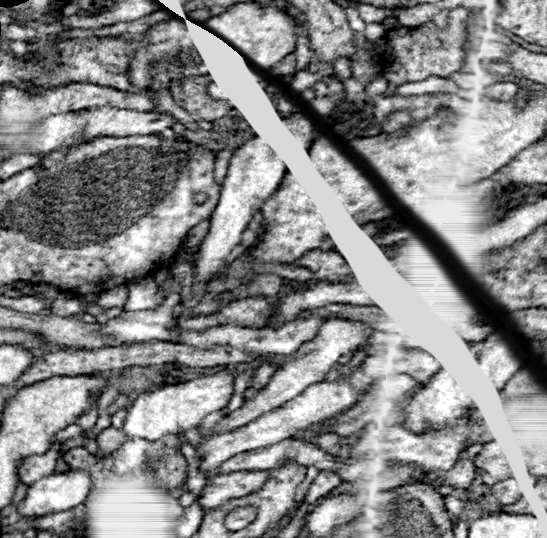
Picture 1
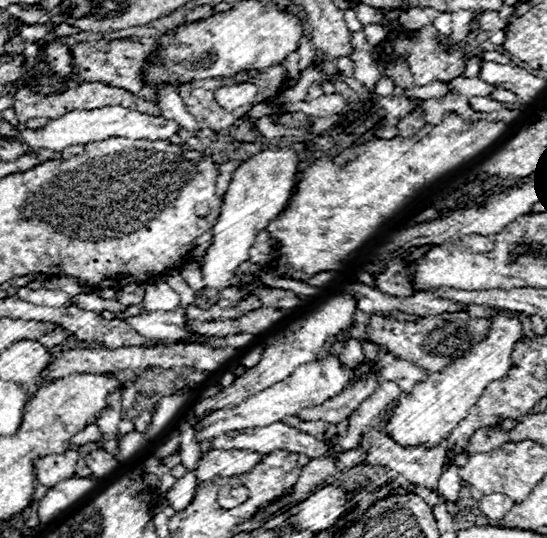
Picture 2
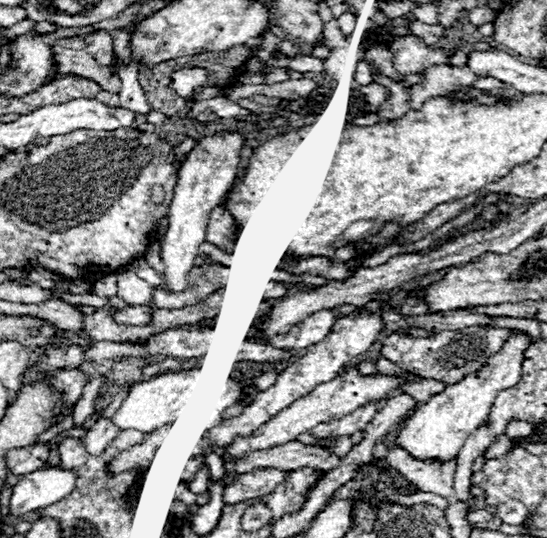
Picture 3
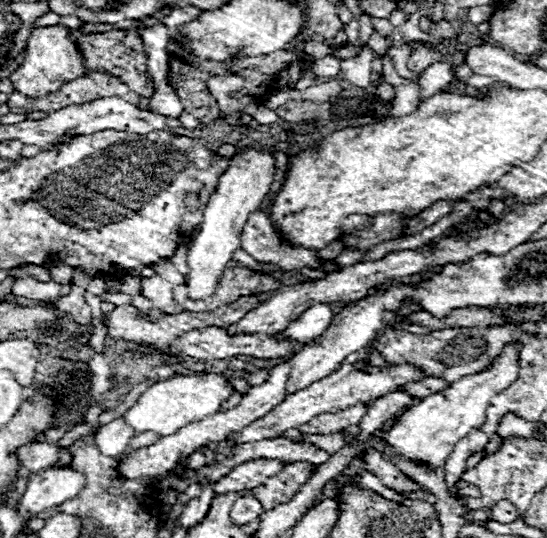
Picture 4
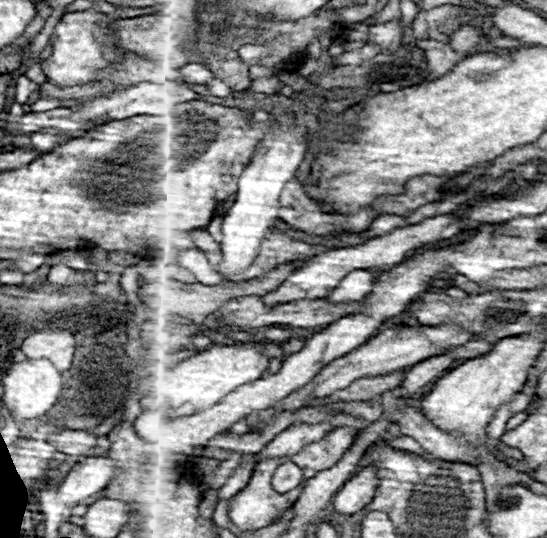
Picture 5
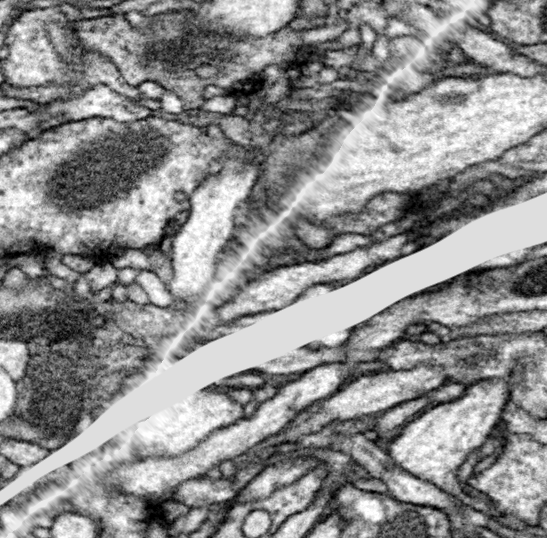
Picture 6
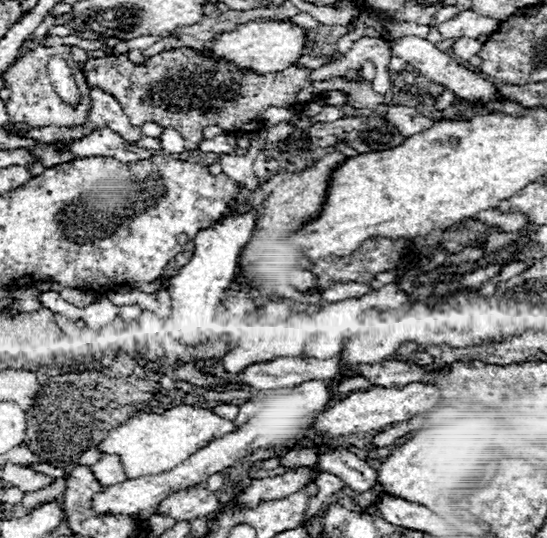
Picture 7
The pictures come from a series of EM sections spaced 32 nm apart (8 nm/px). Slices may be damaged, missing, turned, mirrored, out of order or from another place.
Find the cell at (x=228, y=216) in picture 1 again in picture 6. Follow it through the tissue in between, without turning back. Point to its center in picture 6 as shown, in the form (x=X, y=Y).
(x=210, y=227)

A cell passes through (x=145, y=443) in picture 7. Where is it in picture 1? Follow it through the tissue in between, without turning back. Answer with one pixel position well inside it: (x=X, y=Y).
(x=180, y=406)

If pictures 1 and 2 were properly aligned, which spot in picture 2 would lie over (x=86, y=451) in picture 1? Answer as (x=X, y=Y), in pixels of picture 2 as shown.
(x=109, y=454)

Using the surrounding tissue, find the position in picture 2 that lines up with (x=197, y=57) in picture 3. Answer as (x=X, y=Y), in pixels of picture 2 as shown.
(x=244, y=72)

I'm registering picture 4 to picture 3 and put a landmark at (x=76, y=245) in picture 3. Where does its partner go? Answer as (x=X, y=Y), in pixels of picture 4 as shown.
(x=102, y=246)

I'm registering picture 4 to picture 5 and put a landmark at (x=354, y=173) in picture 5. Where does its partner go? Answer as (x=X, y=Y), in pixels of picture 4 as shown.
(x=320, y=207)

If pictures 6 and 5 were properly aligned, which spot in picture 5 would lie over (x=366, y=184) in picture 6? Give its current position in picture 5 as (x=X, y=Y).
(x=403, y=165)

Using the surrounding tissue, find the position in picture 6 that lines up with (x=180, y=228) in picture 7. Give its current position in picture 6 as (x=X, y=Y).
(x=178, y=187)

